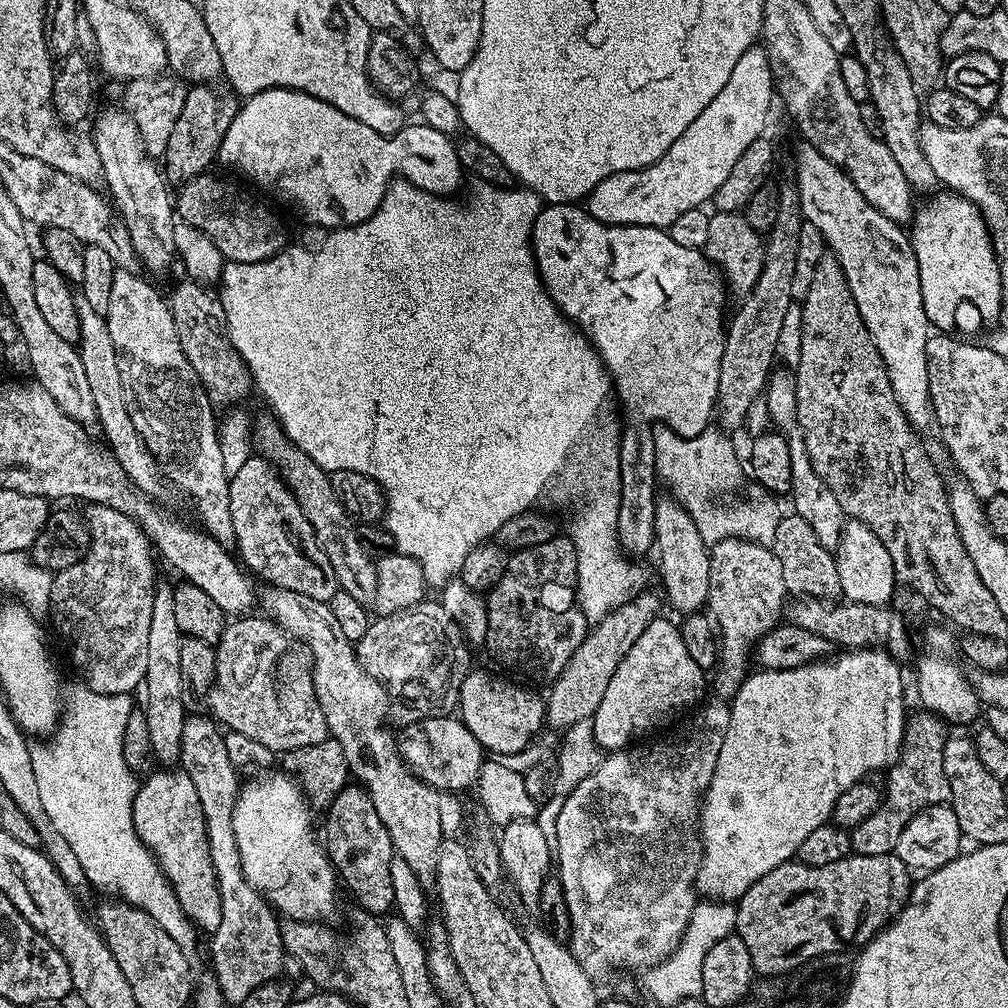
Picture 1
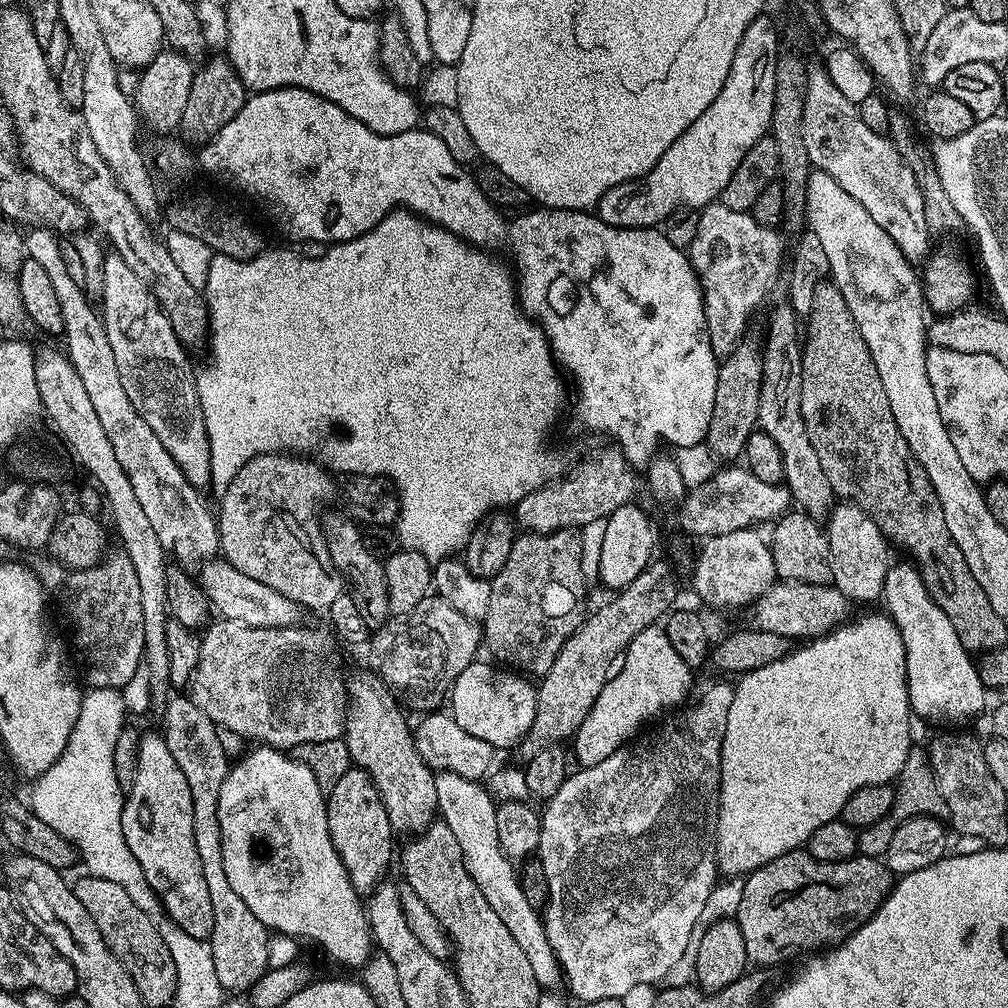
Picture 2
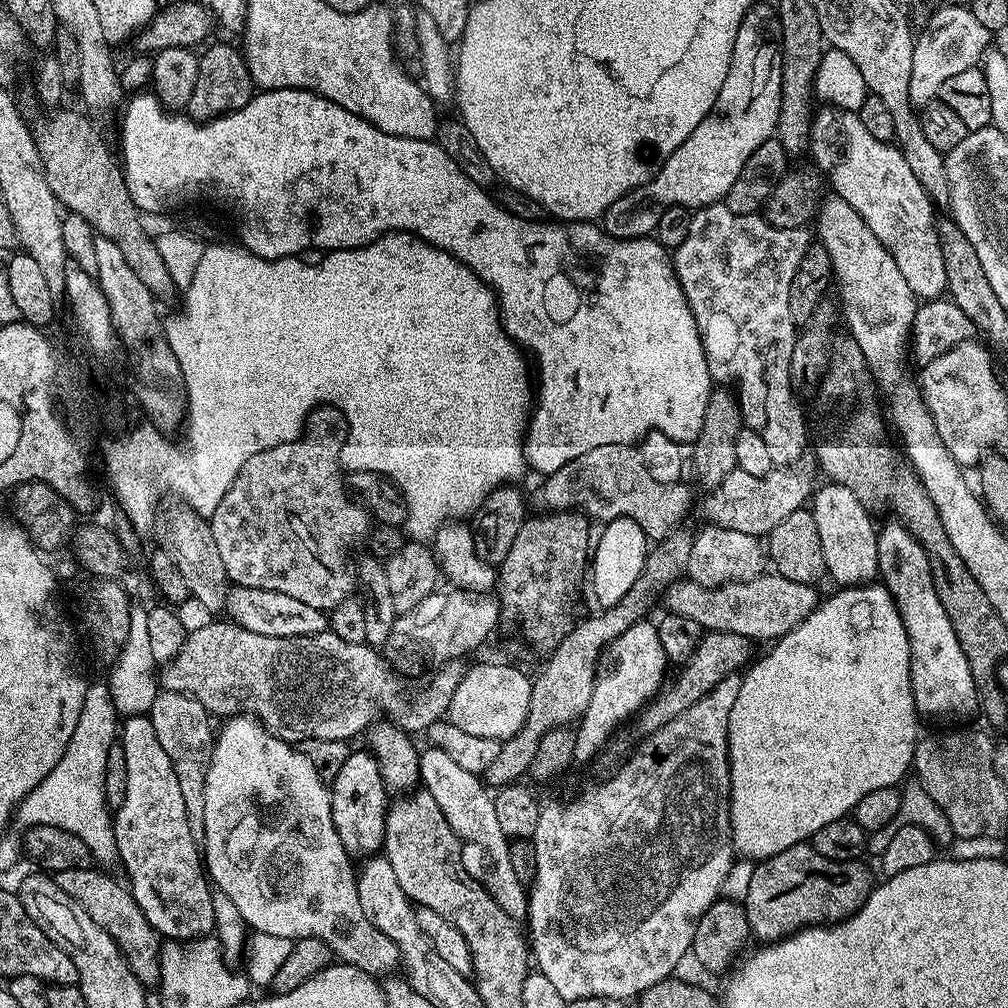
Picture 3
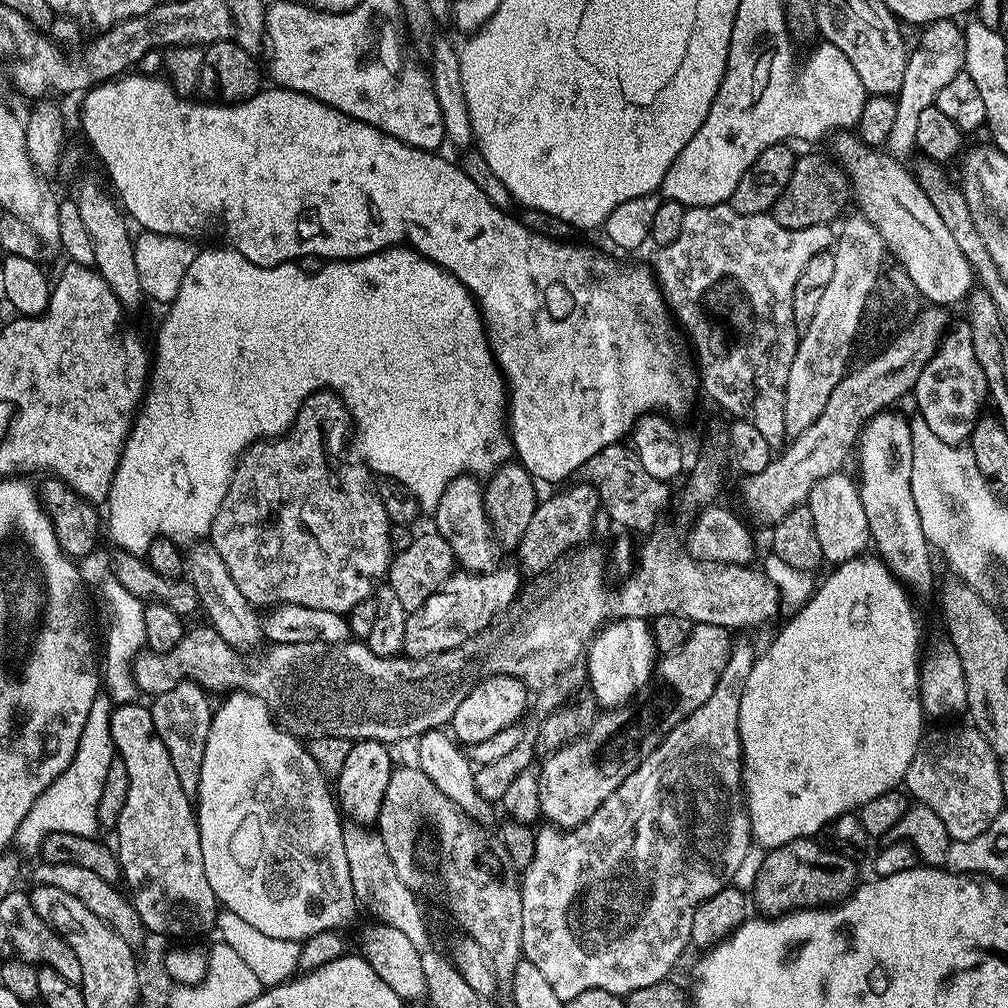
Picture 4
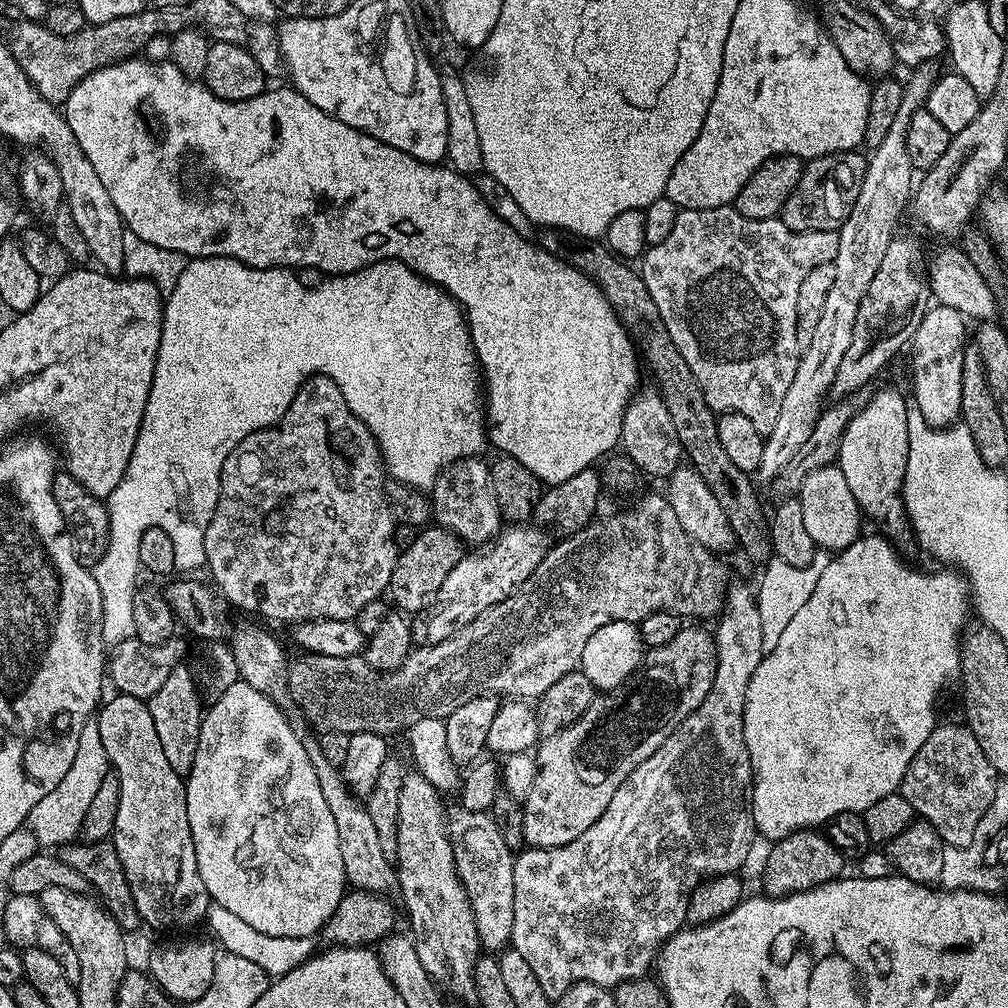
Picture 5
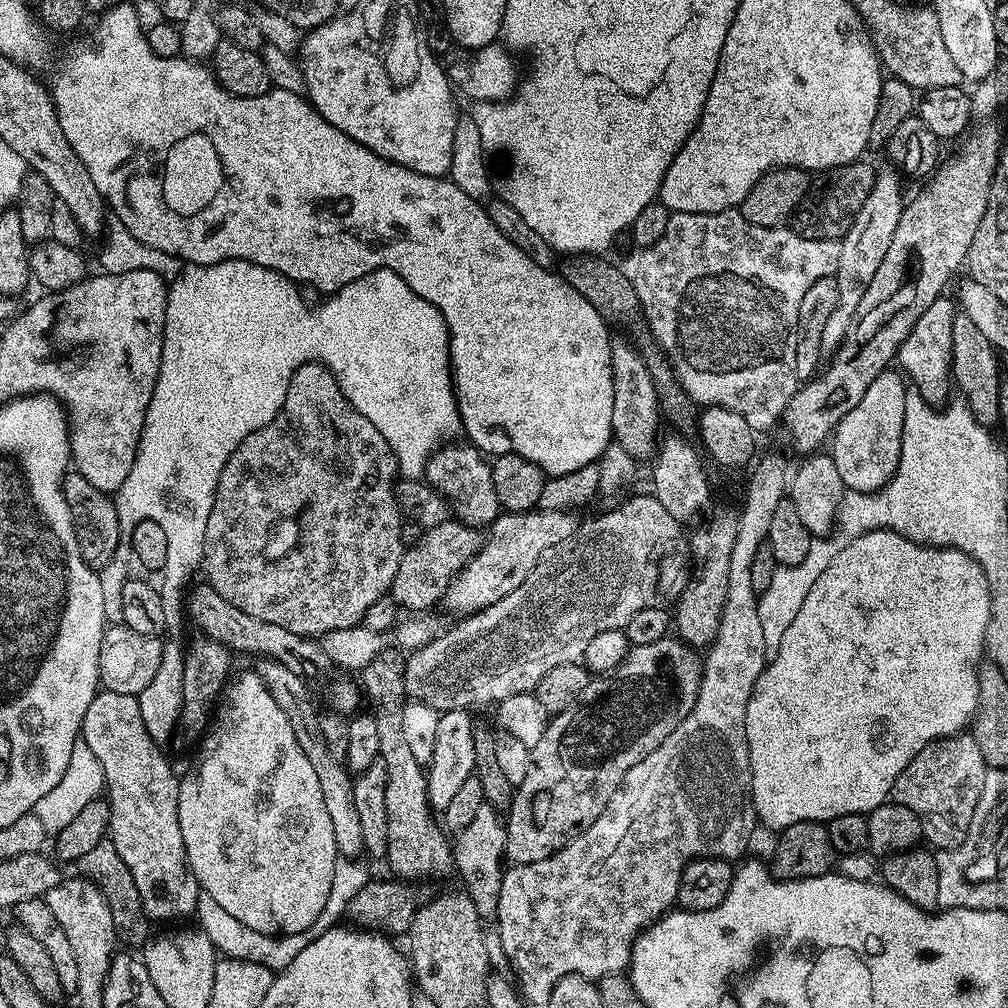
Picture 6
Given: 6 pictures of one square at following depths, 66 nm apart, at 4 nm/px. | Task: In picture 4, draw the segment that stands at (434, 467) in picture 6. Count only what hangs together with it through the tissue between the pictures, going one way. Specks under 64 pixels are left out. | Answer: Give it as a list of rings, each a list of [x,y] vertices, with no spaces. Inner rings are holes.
[[[467,474],[454,478],[442,490],[442,498],[438,498],[438,506],[434,509],[436,524],[434,531],[446,540],[457,565],[465,572],[491,572],[497,567],[496,552],[498,545],[492,538],[492,525],[488,521],[488,511],[484,508],[484,490],[477,477]]]

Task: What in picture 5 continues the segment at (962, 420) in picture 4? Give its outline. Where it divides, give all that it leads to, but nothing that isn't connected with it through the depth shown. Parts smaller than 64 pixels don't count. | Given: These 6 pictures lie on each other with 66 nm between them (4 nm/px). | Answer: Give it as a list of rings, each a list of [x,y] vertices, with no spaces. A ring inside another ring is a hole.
[[[932,306],[925,312],[918,330],[912,335],[910,341],[910,353],[912,352],[912,392],[916,395],[914,406],[920,411],[922,418],[926,418],[926,422],[934,428],[946,428],[961,419],[962,358],[966,347],[964,324],[966,325],[966,318],[958,310]]]

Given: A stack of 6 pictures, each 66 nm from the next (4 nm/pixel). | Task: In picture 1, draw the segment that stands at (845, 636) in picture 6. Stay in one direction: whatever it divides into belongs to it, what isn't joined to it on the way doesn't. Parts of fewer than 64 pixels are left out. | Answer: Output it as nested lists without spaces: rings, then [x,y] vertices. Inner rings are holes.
[[[871,646],[855,650],[841,651],[837,660],[825,658],[814,664],[803,664],[797,668],[783,668],[782,670],[753,671],[745,676],[742,686],[731,697],[730,726],[726,730],[726,739],[722,742],[722,751],[718,754],[718,766],[714,766],[714,778],[704,792],[700,806],[700,840],[704,844],[704,857],[698,870],[696,891],[717,901],[736,902],[758,878],[770,874],[778,866],[789,863],[795,857],[798,846],[802,841],[818,830],[818,826],[829,823],[834,810],[834,802],[842,795],[842,790],[850,790],[858,781],[871,777],[871,772],[883,773],[896,763],[900,757],[900,747],[904,745],[904,726],[906,711],[904,712],[904,676],[900,673],[901,665],[896,657],[885,652],[883,648]]]

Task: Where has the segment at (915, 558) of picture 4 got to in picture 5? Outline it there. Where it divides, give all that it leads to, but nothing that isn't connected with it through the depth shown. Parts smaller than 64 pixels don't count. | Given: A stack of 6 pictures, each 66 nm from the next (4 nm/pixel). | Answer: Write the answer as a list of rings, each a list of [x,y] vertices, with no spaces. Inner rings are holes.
[[[884,388],[868,400],[864,409],[857,411],[844,428],[840,439],[838,467],[850,486],[863,515],[876,524],[881,524],[883,535],[891,538],[897,545],[912,544],[913,533],[910,531],[908,518],[904,514],[904,479],[908,461],[908,417],[909,401],[904,401],[900,392]]]

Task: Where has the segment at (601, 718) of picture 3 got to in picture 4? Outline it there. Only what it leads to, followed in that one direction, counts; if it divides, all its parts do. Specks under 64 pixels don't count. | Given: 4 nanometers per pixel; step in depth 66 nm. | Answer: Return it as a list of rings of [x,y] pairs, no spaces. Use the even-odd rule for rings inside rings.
[[[642,618],[609,621],[589,641],[584,664],[588,690],[599,707],[610,709],[625,705],[634,692],[639,693],[655,671],[658,653],[653,642],[651,625]]]

